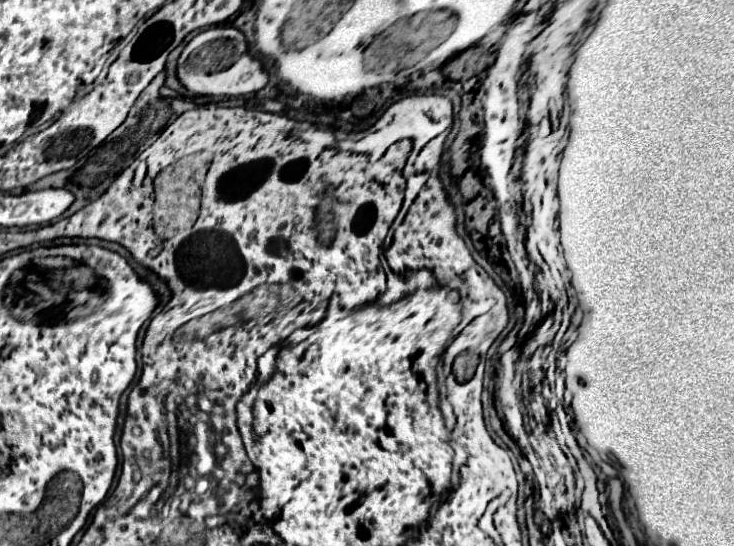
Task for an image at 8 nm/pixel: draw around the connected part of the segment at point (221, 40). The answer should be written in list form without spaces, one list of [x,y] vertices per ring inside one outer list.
[[[212,26],[194,36],[184,48],[178,60],[178,78],[194,94],[242,96],[262,90],[270,80],[270,72],[266,72],[264,64],[248,52],[248,42],[238,28]]]

